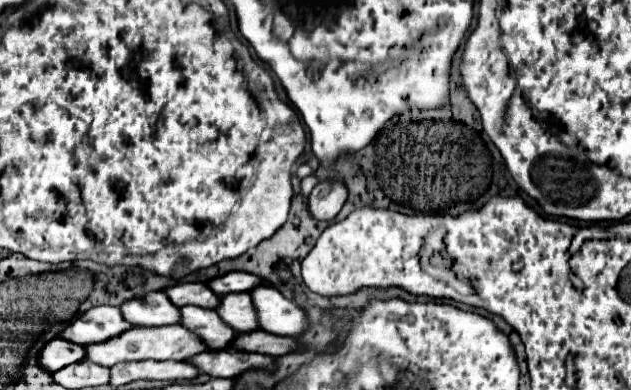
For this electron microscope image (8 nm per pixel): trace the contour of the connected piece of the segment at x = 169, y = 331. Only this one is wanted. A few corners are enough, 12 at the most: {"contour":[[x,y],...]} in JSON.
{"contour":[[133,326],[83,344],[85,358],[187,360],[207,346],[187,328]]}

